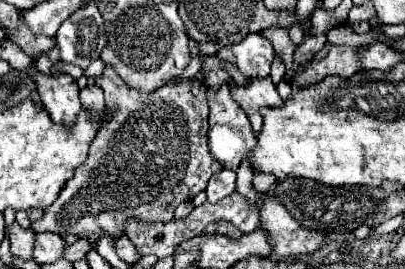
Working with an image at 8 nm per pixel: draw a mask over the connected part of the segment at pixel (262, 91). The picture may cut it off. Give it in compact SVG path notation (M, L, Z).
M249 78L247 86L231 86L233 100L245 110L253 130L263 126L263 118L259 118L261 106L281 106L283 100L277 94L277 86L271 78Z

